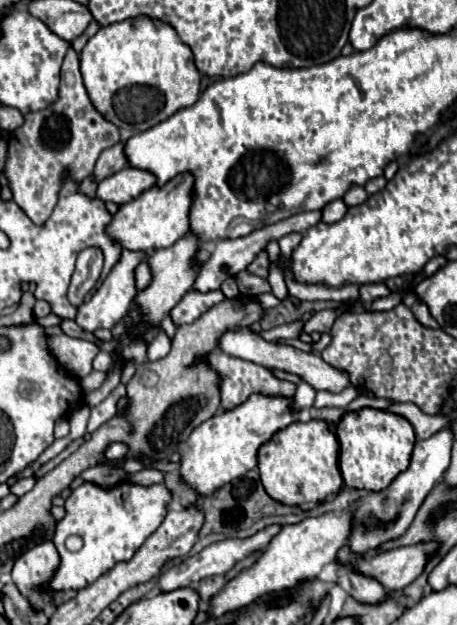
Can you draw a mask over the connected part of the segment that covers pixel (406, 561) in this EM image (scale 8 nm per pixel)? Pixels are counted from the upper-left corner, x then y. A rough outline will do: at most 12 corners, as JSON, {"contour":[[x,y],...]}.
{"contour":[[436,542],[356,562],[358,574],[402,592],[422,574]]}

